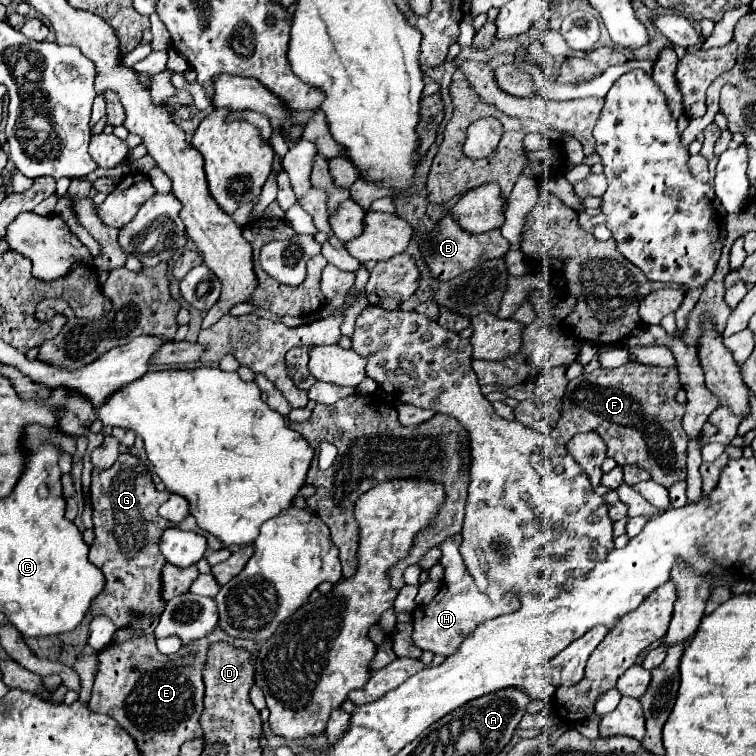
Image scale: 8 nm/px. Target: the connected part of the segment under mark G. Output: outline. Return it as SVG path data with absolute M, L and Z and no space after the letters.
M119 454L117 462L107 470L93 470L91 474L91 506L93 506L93 524L95 524L95 540L89 548L89 560L103 570L105 574L105 590L103 594L93 602L91 614L93 616L107 616L115 628L129 628L129 624L137 616L155 616L159 618L165 608L165 600L161 596L163 582L161 582L161 568L167 564L167 560L159 552L159 538L163 530L169 526L167 520L159 518L157 510L159 506L169 498L169 492L157 492L151 474L147 472L145 464L129 454Z

